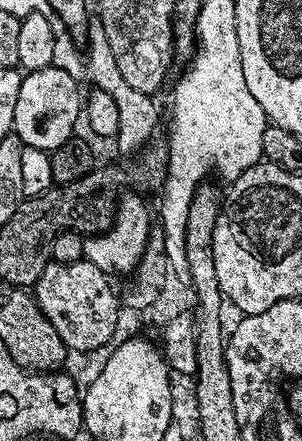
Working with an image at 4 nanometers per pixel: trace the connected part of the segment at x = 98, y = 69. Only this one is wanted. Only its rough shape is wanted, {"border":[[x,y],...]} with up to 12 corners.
{"border":[[100,21],[87,27],[85,58],[58,33],[53,66],[87,77],[119,108],[115,145],[136,155],[157,108],[119,73]]}

